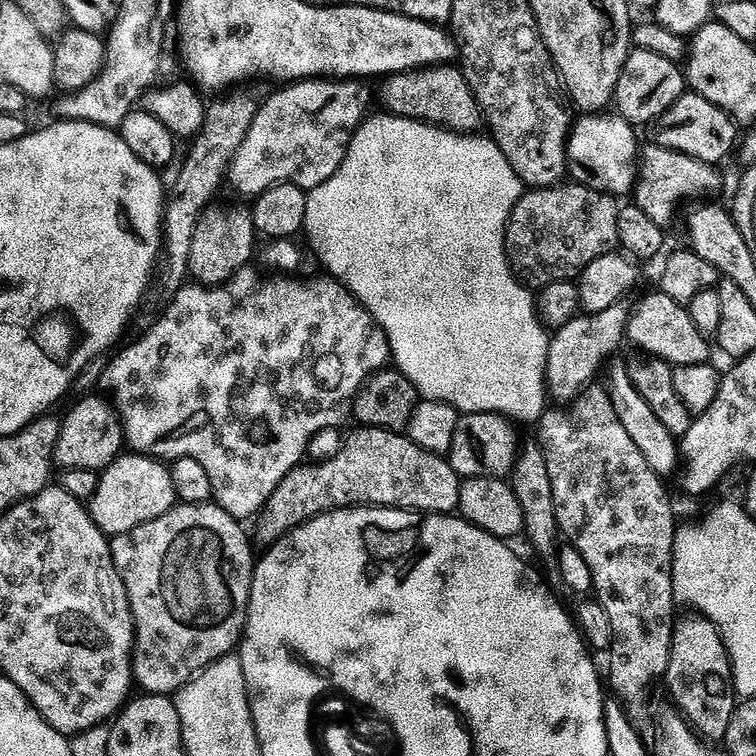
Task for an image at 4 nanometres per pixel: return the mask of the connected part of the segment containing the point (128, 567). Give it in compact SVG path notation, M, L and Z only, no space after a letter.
M209 502L206 504L177 503L166 514L138 526L134 530L124 532L120 536L113 536L110 540L112 550L112 564L116 568L120 581L124 584L124 593L128 595L128 606L132 609L132 623L134 625L134 639L132 641L132 678L137 685L144 687L145 693L153 696L168 696L175 694L193 679L201 670L227 656L237 647L244 631L244 621L248 614L248 599L252 589L252 574L254 571L254 556L252 560L252 544L244 533L244 528L237 517L224 511L219 504Z

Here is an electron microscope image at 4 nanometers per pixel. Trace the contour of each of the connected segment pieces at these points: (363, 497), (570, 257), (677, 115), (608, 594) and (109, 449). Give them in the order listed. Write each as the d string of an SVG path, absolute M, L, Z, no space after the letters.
M357 427L357 432L349 438L344 444L344 449L341 450L337 456L332 456L329 460L324 460L321 464L308 464L303 466L297 466L292 473L290 473L286 479L281 482L280 485L274 490L274 494L264 505L262 511L259 513L258 521L260 520L260 540L264 543L264 546L271 546L280 539L281 536L287 536L293 528L298 528L302 524L307 524L309 520L313 520L316 516L320 516L323 512L335 512L337 508L354 508L357 506L375 506L378 508L403 508L405 510L411 510L413 512L419 512L421 514L431 514L433 516L447 516L455 513L460 507L460 486L462 483L462 477L459 472L451 463L447 464L443 455L437 455L435 452L426 452L419 448L407 435L399 432L388 431L382 428L371 427Z
M575 182L525 191L504 231L504 249L512 275L529 290L579 277L590 262L617 251L619 213L617 201L611 195Z
M685 94L677 98L674 102L674 106L670 106L670 110L666 110L660 115L656 121L651 125L650 131L652 131L651 139L658 147L665 148L668 151L680 152L682 156L687 156L689 160L701 165L701 166L720 166L720 163L723 162L724 159L727 158L728 155L733 155L734 149L738 144L738 132L736 136L736 127L738 127L737 121L731 116L730 113L724 112L718 106L714 106L714 102L710 102L706 98L702 98L701 96L695 94Z
M588 386L575 399L571 405L572 413L568 416L565 424L560 424L558 417L552 413L552 410L545 411L544 416L540 419L538 431L538 443L540 449L544 452L546 458L546 470L550 474L550 486L554 494L554 510L556 511L556 521L560 527L563 539L569 545L575 546L582 554L582 558L586 558L586 566L590 566L590 574L592 575L592 586L594 589L595 599L604 609L606 615L609 616L610 626L613 630L614 641L610 649L612 661L608 664L608 676L612 679L612 688L616 691L615 699L621 705L636 704L639 700L644 700L648 696L648 691L652 688L652 680L656 680L659 676L663 677L668 671L668 659L672 657L672 629L673 621L668 621L668 615L672 612L672 604L674 605L674 597L672 595L672 577L669 569L672 566L672 546L674 543L674 529L672 530L672 516L674 517L674 508L668 498L664 494L663 488L660 486L661 477L646 462L646 458L642 458L642 454L638 450L638 446L634 446L634 438L630 438L630 434L626 434L626 426L622 426L622 422L618 418L618 414L614 410L614 406L610 402L607 391L603 387L594 388Z
M88 394L85 400L80 400L68 412L68 417L63 417L60 426L60 437L56 443L55 463L61 469L77 468L99 473L113 464L125 451L124 423L120 420L120 413L107 399L99 400L98 397Z

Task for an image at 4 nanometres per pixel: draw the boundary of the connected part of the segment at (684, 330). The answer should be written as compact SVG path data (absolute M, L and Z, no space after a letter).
M662 294L655 295L646 297L633 312L630 312L627 317L627 339L632 339L644 351L641 353L657 360L664 360L676 368L709 363L709 343L694 326L687 307L674 302L674 298L666 298Z

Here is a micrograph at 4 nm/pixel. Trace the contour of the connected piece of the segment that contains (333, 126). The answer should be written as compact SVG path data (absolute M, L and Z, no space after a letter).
M304 78L292 82L289 88L265 99L256 112L254 122L246 134L240 149L236 151L226 173L227 183L233 184L244 196L255 198L275 184L293 184L305 190L322 186L342 166L352 141L352 135L369 119L368 107L372 104L372 92L367 83L356 78Z

